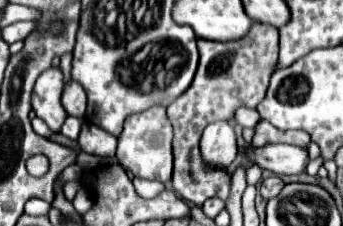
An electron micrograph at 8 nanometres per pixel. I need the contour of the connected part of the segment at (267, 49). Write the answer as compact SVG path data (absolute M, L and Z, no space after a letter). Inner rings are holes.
M258 25L250 29L242 41L216 43L198 39L200 65L192 85L168 107L170 121L174 125L174 175L172 187L184 199L198 207L206 199L218 197L228 201L232 175L224 167L208 165L200 153L200 137L210 121L230 119L238 107L256 107L268 89L268 79L274 73L274 61L278 59L278 29L272 25Z

